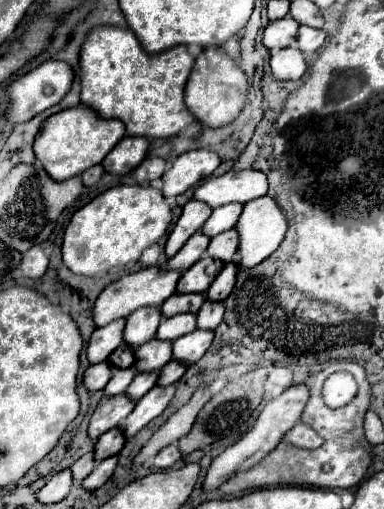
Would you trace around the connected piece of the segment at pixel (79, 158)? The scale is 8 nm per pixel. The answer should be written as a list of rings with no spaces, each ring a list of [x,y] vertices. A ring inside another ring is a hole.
[[[79,104],[77,108],[61,110],[43,122],[39,134],[35,136],[33,152],[35,152],[35,158],[43,164],[45,172],[53,180],[63,182],[63,180],[83,174],[87,168],[95,164],[101,164],[103,158],[119,144],[123,136],[125,136],[123,122],[103,120],[93,110]]]

